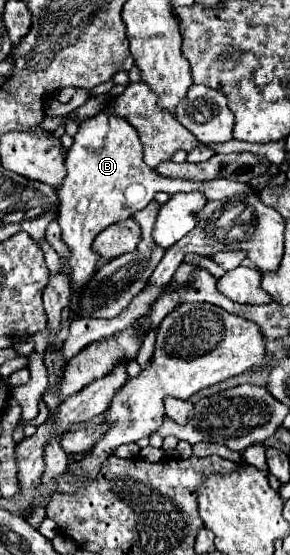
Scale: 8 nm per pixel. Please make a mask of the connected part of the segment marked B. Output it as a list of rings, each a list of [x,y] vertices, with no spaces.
[[[107,111],[97,113],[95,117],[83,121],[79,125],[77,135],[73,137],[73,145],[67,151],[65,159],[67,175],[57,189],[59,195],[59,213],[57,221],[61,225],[61,239],[69,247],[71,255],[67,259],[69,279],[71,279],[71,297],[69,307],[75,313],[81,303],[83,289],[97,273],[99,255],[93,251],[95,237],[117,221],[125,221],[133,217],[139,209],[147,207],[157,191],[177,193],[177,191],[193,191],[201,189],[211,199],[225,199],[231,195],[251,195],[257,191],[241,181],[233,179],[213,179],[203,183],[183,181],[183,179],[167,179],[157,175],[143,163],[143,149],[137,137],[137,131],[121,117],[115,117]]]

